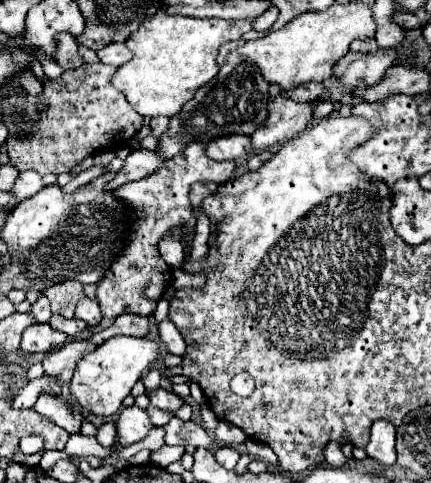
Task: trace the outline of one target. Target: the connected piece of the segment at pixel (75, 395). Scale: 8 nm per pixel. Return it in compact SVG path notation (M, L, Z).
M112 337L78 361L76 373L70 381L70 393L72 393L70 403L80 405L92 415L110 417L120 409L122 399L130 395L132 385L138 379L142 379L158 359L160 359L160 345L156 341L136 337Z

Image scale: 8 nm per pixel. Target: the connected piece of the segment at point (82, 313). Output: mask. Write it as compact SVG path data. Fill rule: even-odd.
M84 297L84 299L76 305L76 317L82 319L82 321L86 321L88 325L96 327L96 325L100 323L100 319L102 319L102 315L100 315L100 307L98 307L98 301L92 301L92 299Z

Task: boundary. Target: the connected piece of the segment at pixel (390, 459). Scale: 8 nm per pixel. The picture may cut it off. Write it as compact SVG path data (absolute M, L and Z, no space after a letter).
M376 421L372 425L370 443L366 445L368 457L382 465L394 465L396 463L396 449L394 449L396 429L388 421Z

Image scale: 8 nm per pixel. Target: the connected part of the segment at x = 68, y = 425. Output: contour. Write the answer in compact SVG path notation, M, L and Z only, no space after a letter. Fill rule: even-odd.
M40 394L34 409L43 417L54 421L70 434L79 433L83 416L74 407L66 404L57 396Z

